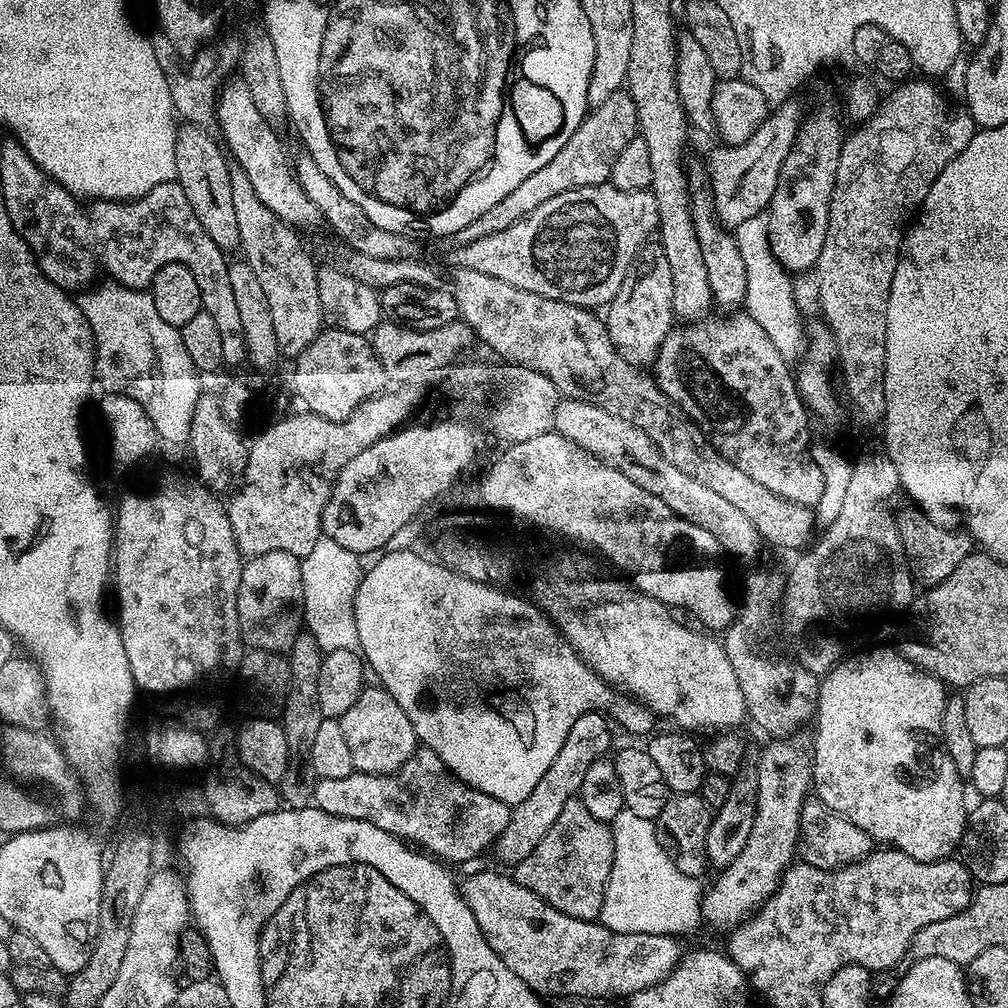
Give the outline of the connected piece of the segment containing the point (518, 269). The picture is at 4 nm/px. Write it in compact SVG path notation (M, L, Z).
M611 183L595 184L566 190L542 202L538 210L531 212L526 219L514 222L514 226L501 232L486 234L469 244L459 245L455 249L455 263L462 268L478 270L478 274L490 274L502 282L510 282L510 286L518 286L518 290L542 294L542 298L561 300L579 308L600 310L612 303L622 282L630 274L630 269L641 251L640 243L644 236L652 236L656 231L655 198L650 191L620 192Z

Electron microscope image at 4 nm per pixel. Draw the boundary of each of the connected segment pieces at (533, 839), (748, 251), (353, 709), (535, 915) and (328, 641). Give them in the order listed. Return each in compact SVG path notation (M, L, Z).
M587 712L570 726L570 734L566 734L566 742L562 742L562 750L558 750L558 758L550 762L550 770L542 774L542 779L538 781L538 786L530 790L530 798L526 798L521 804L512 808L512 817L502 830L502 834L497 838L494 845L494 853L504 864L515 866L521 864L546 838L546 830L558 822L558 814L562 814L562 806L573 799L579 793L582 786L582 778L586 778L586 772L594 762L605 759L609 755L608 747L612 744L612 732L608 729L609 721L599 712Z
M767 215L746 218L746 222L734 229L734 235L746 278L743 307L748 316L754 318L754 322L758 322L762 330L766 330L770 342L774 344L774 350L778 350L784 361L799 361L806 343L806 324L805 321L800 321L802 313L796 308L793 281L772 253Z
M382 686L365 687L358 702L346 710L346 714L338 717L342 735L352 755L357 772L374 774L375 776L391 776L411 758L418 747L416 731L410 726L410 718L406 718L406 710L394 702L392 695Z
M476 872L473 876L466 877L464 884L462 880L459 889L460 895L470 906L470 910L474 914L474 922L478 922L490 950L494 950L494 954L498 954L498 958L502 958L502 962L506 962L506 966L510 966L510 970L514 970L514 974L518 974L518 978L522 978L522 982L526 982L533 992L544 998L549 998L548 996L621 996L621 998L627 998L633 996L638 990L649 988L657 984L658 981L665 980L682 959L682 953L680 953L681 941L677 937L663 936L662 934L622 934L605 928L599 922L575 920L551 908L546 901L538 898L538 894L526 890L511 875L503 876L500 872Z
M321 536L309 554L301 557L303 621L309 635L313 636L322 652L346 649L355 652L359 649L357 620L354 618L354 598L364 573L357 553L346 550L325 536Z

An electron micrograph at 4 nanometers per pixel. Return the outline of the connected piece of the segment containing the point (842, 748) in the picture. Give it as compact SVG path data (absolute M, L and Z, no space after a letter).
M899 651L892 652L868 652L865 656L856 656L853 660L845 659L836 665L820 680L820 697L817 702L817 710L814 717L816 724L816 745L810 748L812 757L812 784L815 795L830 810L834 810L839 816L845 816L858 830L871 836L873 841L891 846L895 851L905 852L910 858L918 862L934 862L935 860L947 860L957 851L960 840L964 837L964 822L966 819L966 807L964 808L964 788L962 778L950 762L950 754L946 754L946 746L942 738L942 710L946 699L946 688L936 677L924 672L911 664Z

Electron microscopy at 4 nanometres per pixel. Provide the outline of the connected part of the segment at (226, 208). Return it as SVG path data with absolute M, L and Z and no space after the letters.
M185 123L177 131L175 179L182 186L186 199L190 202L190 210L194 210L194 218L198 218L202 230L206 230L206 234L210 234L210 238L214 238L214 242L220 248L236 250L240 247L240 235L238 234L238 217L234 214L234 190L230 190L230 174L228 173L230 160L225 149L218 143L217 137L215 135L212 137L208 131L207 127L189 123Z

